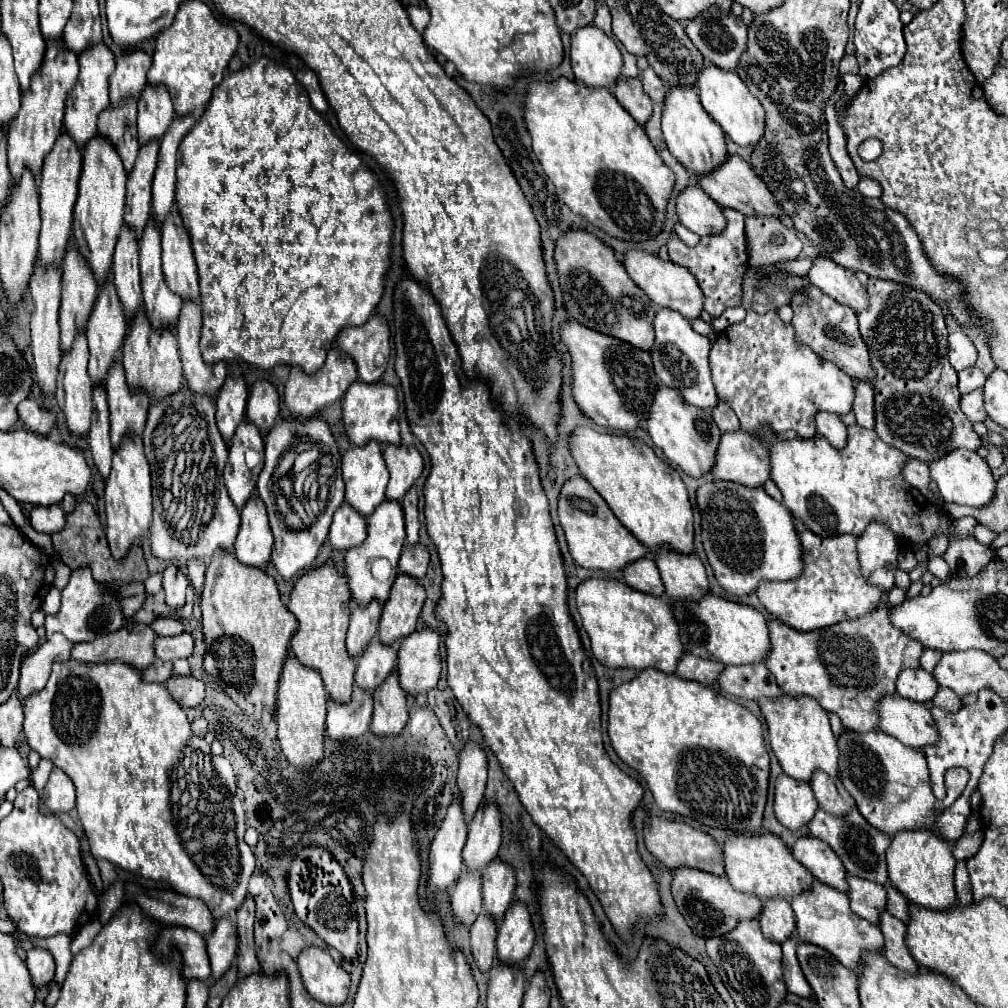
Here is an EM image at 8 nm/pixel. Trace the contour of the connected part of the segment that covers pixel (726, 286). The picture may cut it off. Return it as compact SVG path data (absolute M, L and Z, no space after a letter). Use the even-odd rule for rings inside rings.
M724 209L724 217L728 219L728 227L720 235L702 237L696 247L686 247L678 237L668 241L670 259L692 271L702 293L704 293L704 311L712 317L720 317L724 309L738 307L742 293L742 275L746 271L748 253L746 253L746 237L744 237L744 215L734 209Z

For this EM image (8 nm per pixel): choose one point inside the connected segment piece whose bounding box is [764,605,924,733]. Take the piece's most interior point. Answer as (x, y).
(849, 667)

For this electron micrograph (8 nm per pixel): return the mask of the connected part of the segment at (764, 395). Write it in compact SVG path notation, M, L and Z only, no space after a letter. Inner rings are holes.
M748 311L742 323L736 323L728 327L724 333L720 333L710 349L710 367L718 397L732 407L732 411L740 419L742 429L748 433L754 433L762 427L768 427L774 433L794 429L800 439L812 439L816 435L816 425L812 417L818 411L832 411L838 415L852 411L854 379L830 361L820 359L812 349L796 345L792 323L784 323L776 311L768 311L766 315Z

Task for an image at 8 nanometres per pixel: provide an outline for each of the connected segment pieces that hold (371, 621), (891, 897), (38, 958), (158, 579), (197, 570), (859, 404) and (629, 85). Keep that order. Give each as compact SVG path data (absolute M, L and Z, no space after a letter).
M370 601L366 607L360 605L352 607L346 647L354 659L358 659L358 655L372 641L372 637L376 637L380 613L382 613L382 605L378 605L378 601Z
M886 883L886 889L888 889L888 913L892 913L896 919L908 923L910 921L910 911L908 911L906 899L890 883Z
M34 947L28 951L26 957L26 965L28 971L32 975L32 981L38 989L42 989L46 983L50 983L54 979L54 957L50 955L50 951L42 949L42 947Z
M150 573L148 579L144 581L146 589L148 589L148 595L160 595L162 593L162 573Z
M196 557L188 563L188 577L190 577L190 581L192 581L194 591L200 591L200 589L202 589L204 571L206 571L206 565L204 565L202 561L196 561Z
M856 381L856 401L854 401L854 413L860 427L874 429L876 417L874 417L874 393L872 383Z
M620 79L612 89L612 93L638 125L646 125L646 121L652 115L652 101L644 93L638 79Z

